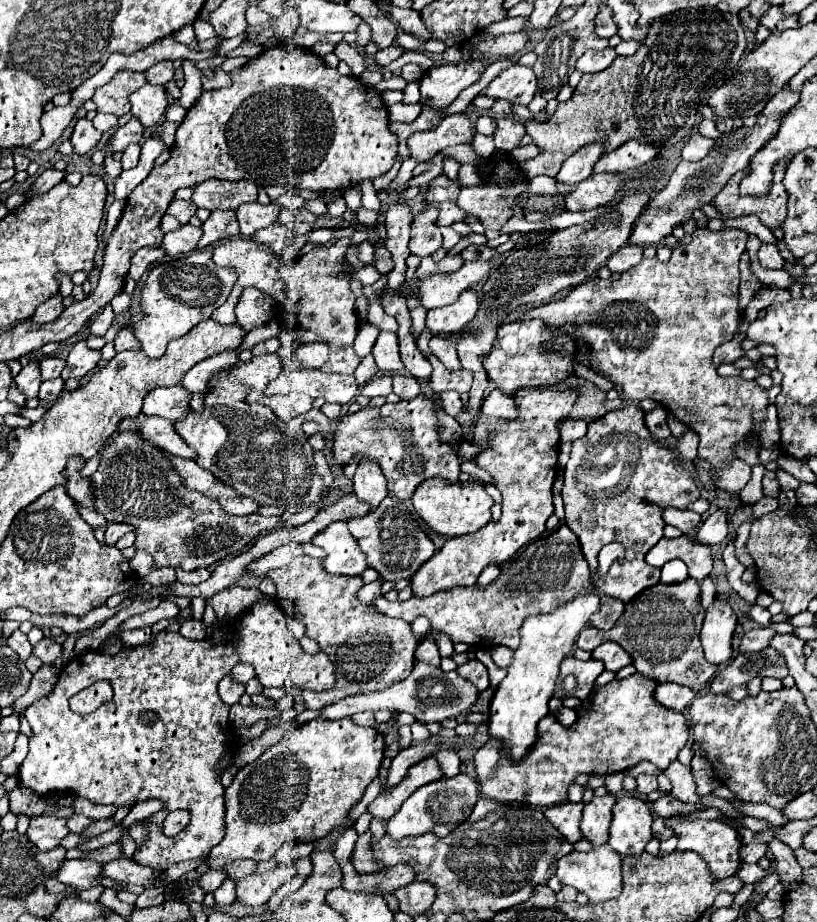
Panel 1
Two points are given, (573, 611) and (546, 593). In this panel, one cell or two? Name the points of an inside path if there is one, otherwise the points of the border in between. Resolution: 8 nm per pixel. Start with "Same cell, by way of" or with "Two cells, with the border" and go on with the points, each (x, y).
Two cells, with the border (522, 625), (528, 616), (553, 612), (562, 604), (568, 603), (568, 600), (571, 600), (574, 596), (584, 593), (589, 588), (589, 579), (592, 578)

